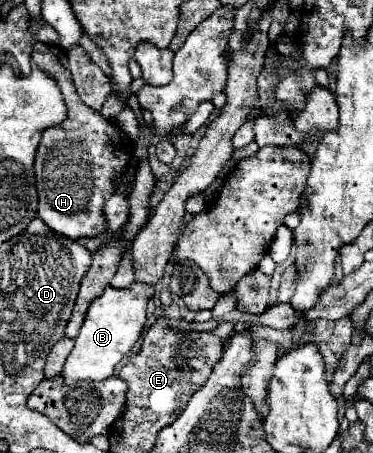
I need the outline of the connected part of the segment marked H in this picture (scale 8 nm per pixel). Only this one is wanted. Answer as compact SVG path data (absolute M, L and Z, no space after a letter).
M35 43L33 57L39 69L57 81L67 103L67 119L43 131L35 155L35 179L39 193L37 215L47 223L47 227L73 241L81 237L97 237L105 231L101 207L105 197L115 191L111 175L121 173L129 165L131 139L117 125L103 119L101 113L81 103L71 79L65 49L51 49L51 45Z

